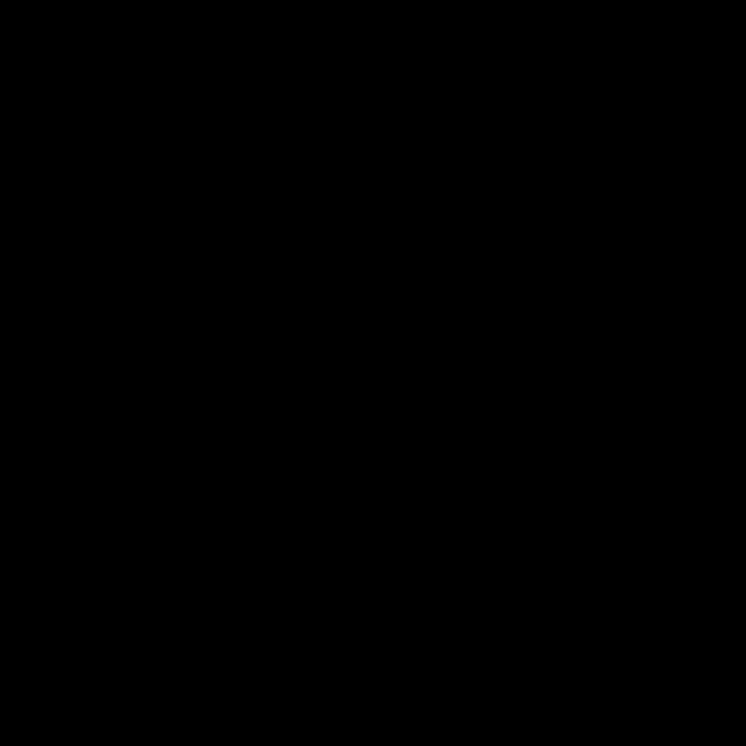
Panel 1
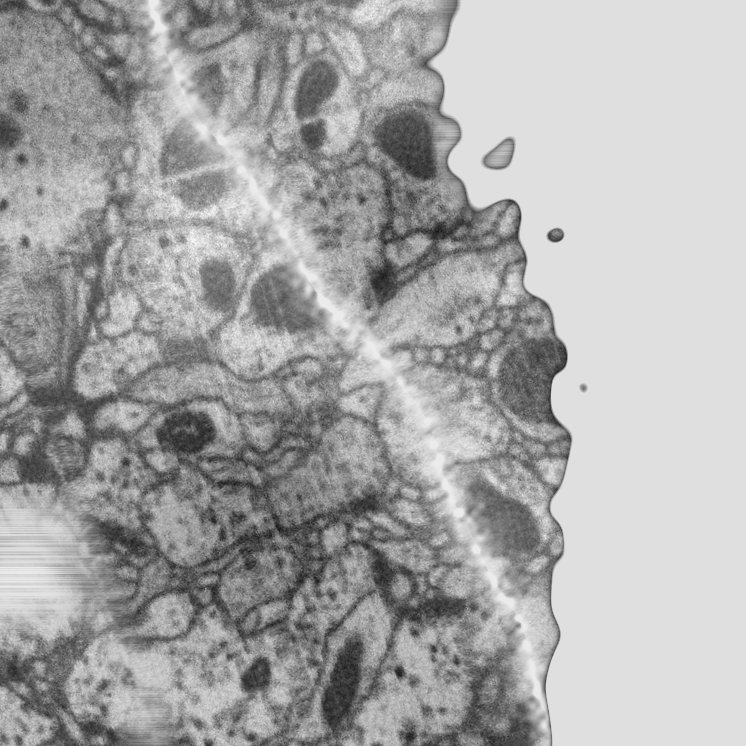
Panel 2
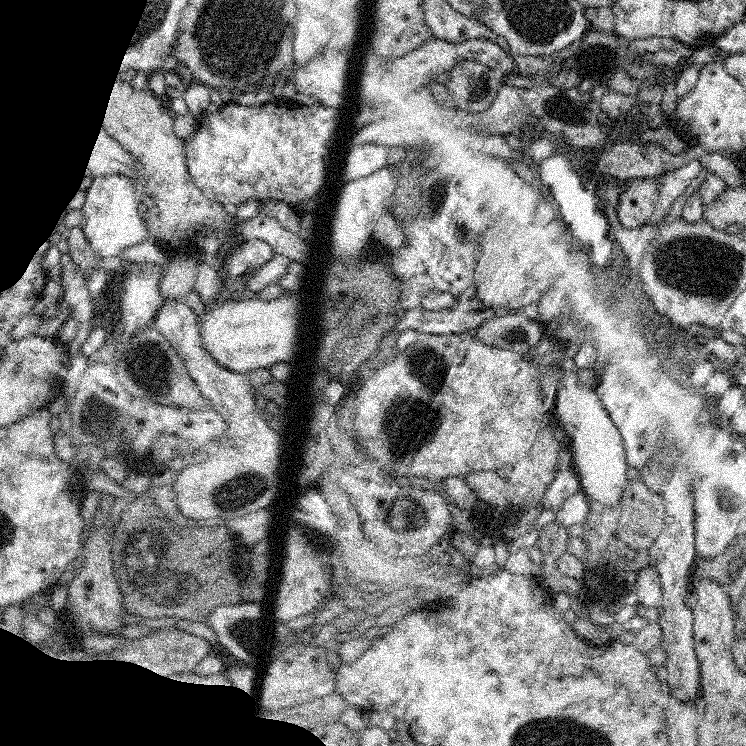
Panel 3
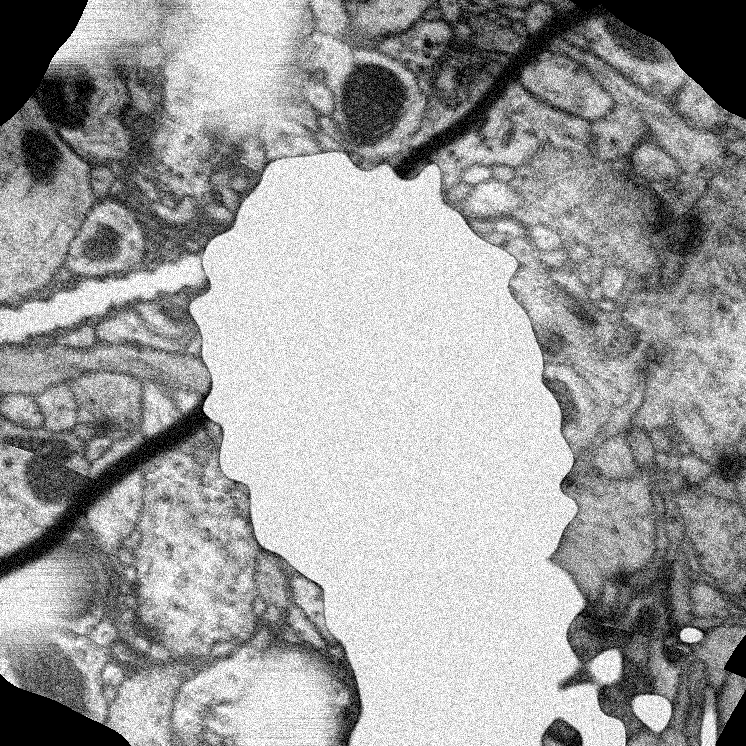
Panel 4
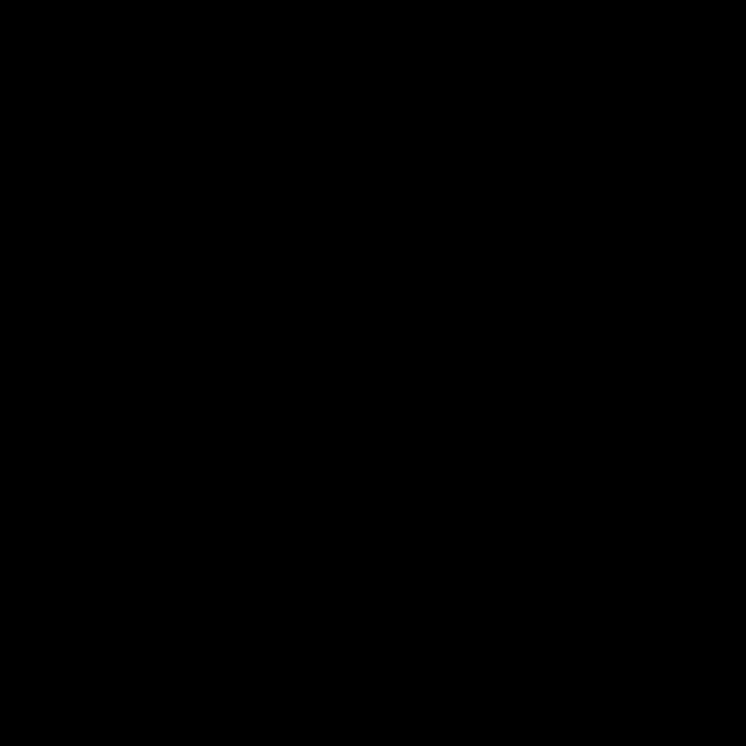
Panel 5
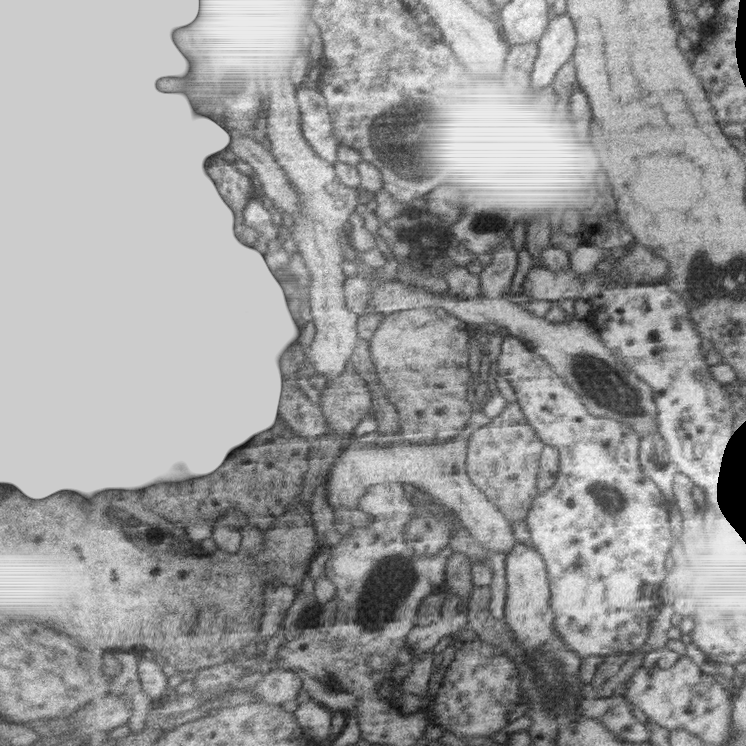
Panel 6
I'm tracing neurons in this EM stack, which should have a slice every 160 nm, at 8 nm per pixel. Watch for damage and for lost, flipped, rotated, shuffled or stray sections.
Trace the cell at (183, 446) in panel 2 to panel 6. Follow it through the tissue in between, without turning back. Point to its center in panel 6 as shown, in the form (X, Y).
(441, 470)

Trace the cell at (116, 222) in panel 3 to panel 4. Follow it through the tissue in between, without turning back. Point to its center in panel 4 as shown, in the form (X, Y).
(227, 718)

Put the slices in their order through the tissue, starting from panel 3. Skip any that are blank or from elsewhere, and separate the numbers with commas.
3, 4, 6, 2

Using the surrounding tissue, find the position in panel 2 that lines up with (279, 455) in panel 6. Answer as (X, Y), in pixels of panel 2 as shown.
(205, 354)

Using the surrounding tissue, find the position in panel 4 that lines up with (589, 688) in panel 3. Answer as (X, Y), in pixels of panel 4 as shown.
(737, 240)

